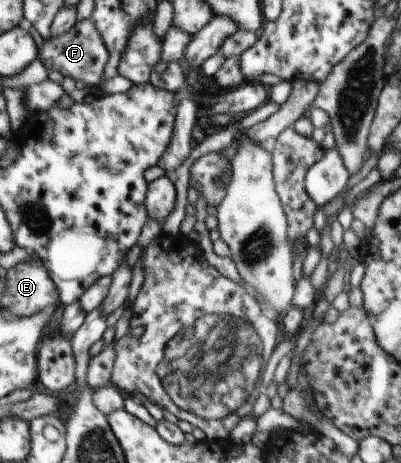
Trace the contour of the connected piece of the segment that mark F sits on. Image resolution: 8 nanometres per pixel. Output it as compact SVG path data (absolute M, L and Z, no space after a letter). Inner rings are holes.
M84 17L64 34L50 36L43 40L43 46L38 51L38 58L46 69L57 71L64 77L71 77L76 82L83 81L87 86L99 86L103 81L104 67L109 59L109 52L105 47L99 30L91 18Z

